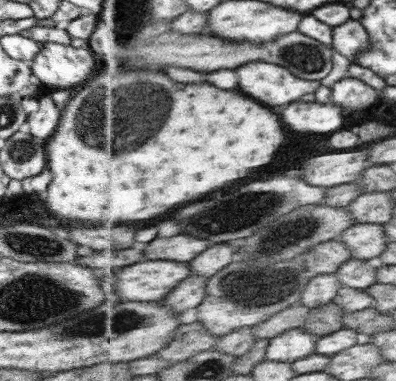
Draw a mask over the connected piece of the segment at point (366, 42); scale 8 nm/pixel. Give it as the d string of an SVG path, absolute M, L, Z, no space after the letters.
M351 19L348 23L335 28L333 47L352 63L373 46L372 36L361 20Z

